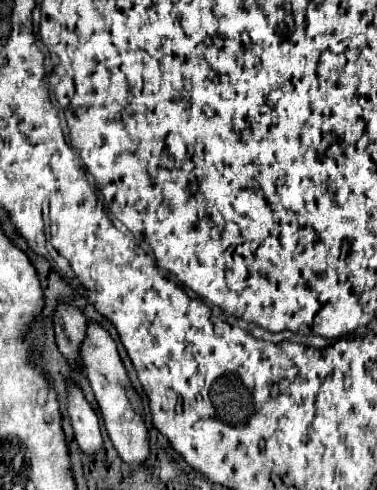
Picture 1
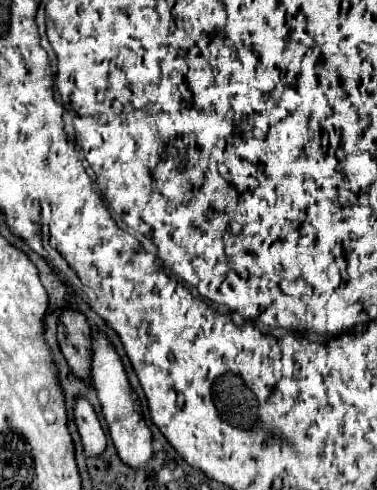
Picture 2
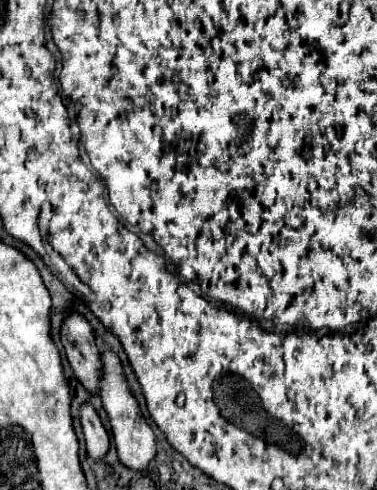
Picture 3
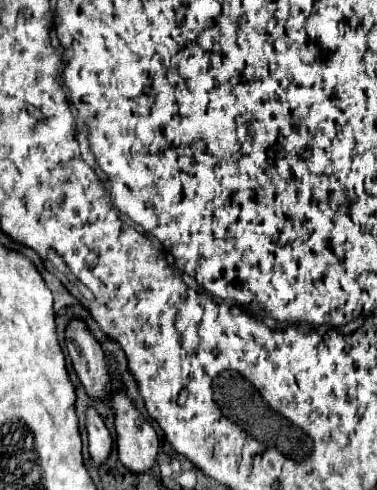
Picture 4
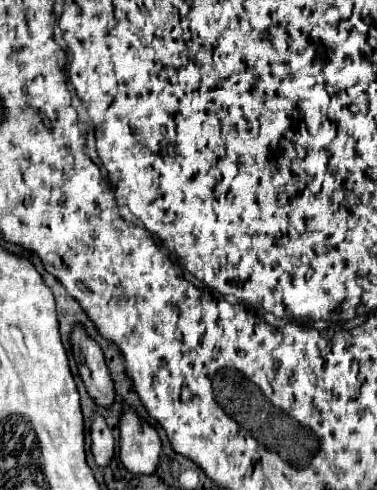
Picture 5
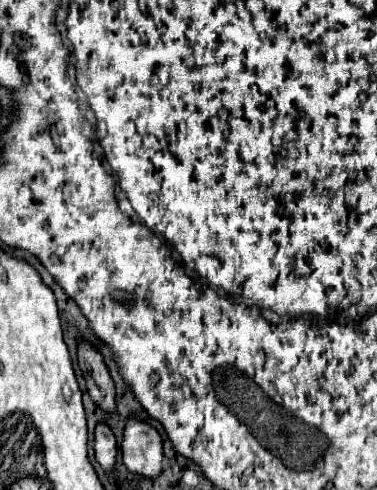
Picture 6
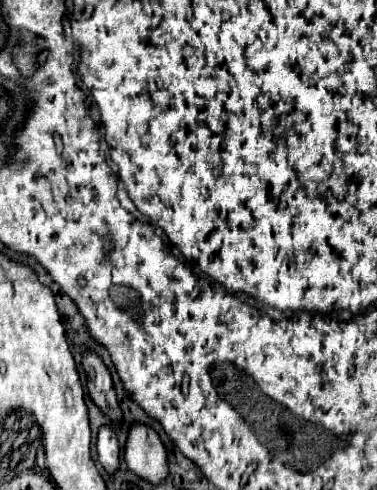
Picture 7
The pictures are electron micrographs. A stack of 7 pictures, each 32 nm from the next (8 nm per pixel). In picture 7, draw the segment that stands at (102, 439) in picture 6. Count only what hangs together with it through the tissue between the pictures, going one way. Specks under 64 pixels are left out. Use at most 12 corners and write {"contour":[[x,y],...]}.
{"contour":[[110,426],[98,428],[98,462],[108,474],[118,468],[120,444]]}

